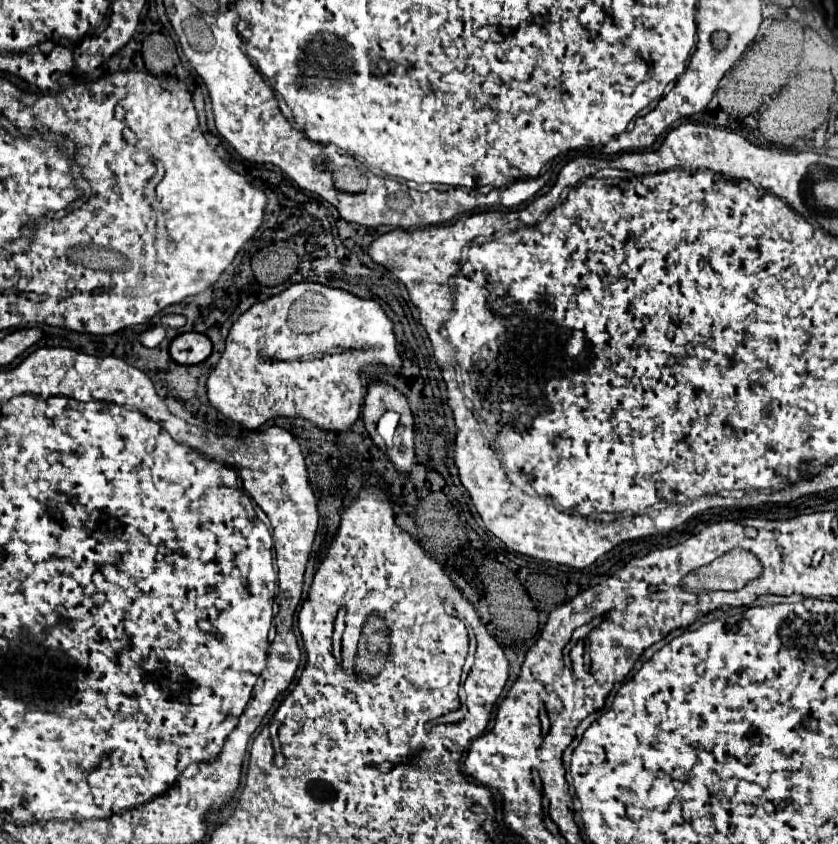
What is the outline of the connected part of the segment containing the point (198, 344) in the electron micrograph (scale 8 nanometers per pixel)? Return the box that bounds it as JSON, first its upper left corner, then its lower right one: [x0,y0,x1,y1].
[170,332,212,364]

